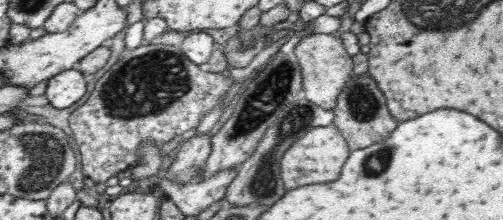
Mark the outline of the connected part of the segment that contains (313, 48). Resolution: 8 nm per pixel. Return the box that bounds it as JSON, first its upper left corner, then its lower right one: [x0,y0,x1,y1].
[295,32,354,112]

